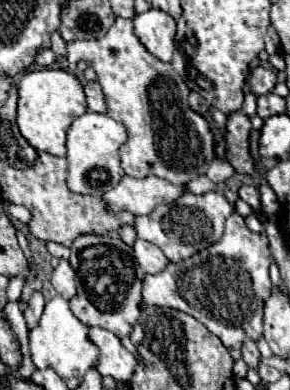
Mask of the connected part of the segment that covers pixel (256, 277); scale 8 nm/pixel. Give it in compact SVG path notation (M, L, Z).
M232 214L226 220L224 236L212 244L210 248L190 256L188 260L182 260L180 264L168 264L164 272L160 274L146 274L144 278L144 288L142 288L142 298L146 306L166 306L174 308L186 314L192 314L198 322L202 322L212 334L216 334L226 348L236 348L240 350L246 340L258 342L262 338L262 308L264 302L268 300L268 294L272 292L268 268L272 264L272 254L268 248L268 238L266 234L258 234L248 230L244 224L244 218L240 214Z

